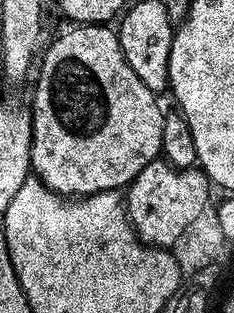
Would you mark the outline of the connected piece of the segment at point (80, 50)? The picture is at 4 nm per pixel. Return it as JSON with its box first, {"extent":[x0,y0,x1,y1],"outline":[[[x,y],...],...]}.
{"extent":[31,24,165,198],"outline":[[[83,24],[70,27],[70,29],[70,32],[63,33],[46,52],[44,49],[43,55],[39,60],[39,67],[35,72],[35,80],[37,76],[37,89],[33,92],[33,108],[31,107],[31,115],[33,117],[31,172],[36,179],[43,181],[52,192],[57,192],[66,198],[80,198],[83,196],[93,196],[97,192],[112,192],[124,189],[133,183],[133,180],[139,174],[139,170],[143,170],[143,166],[147,166],[161,156],[161,139],[163,138],[165,112],[163,108],[157,105],[157,100],[159,100],[158,93],[147,90],[147,86],[143,86],[143,82],[139,82],[135,70],[131,70],[131,66],[127,66],[127,58],[123,58],[121,43],[116,31],[112,27],[109,29],[109,26],[105,24]]]}

